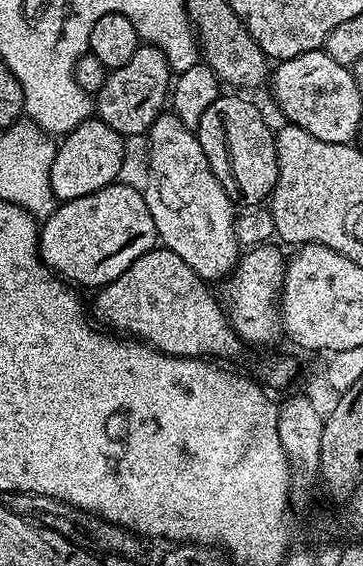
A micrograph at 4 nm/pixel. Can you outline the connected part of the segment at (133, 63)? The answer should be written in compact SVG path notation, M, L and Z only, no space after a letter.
M140 44L131 61L122 67L114 68L93 97L96 118L123 136L142 136L166 108L172 80L173 72L166 55L158 47Z

